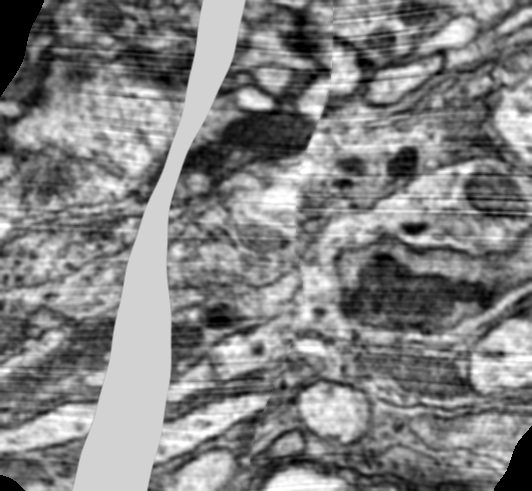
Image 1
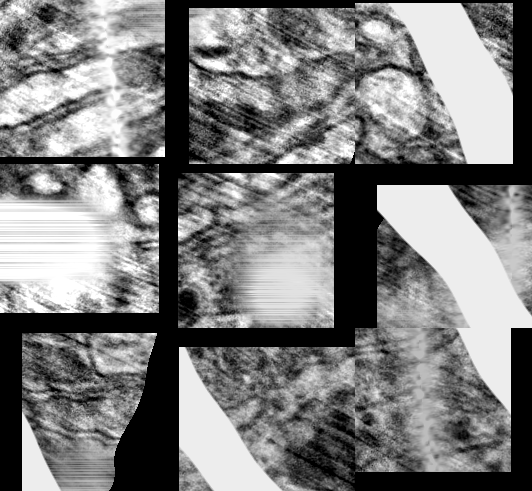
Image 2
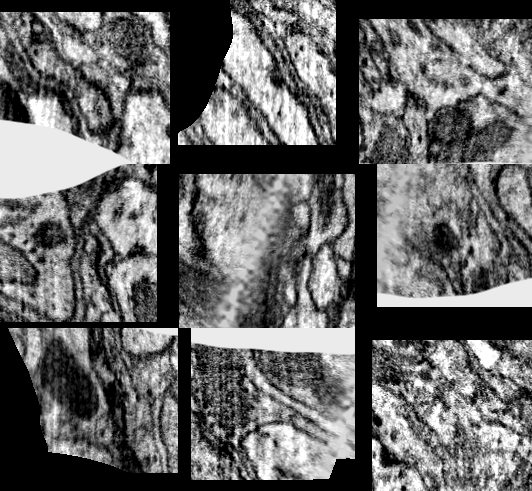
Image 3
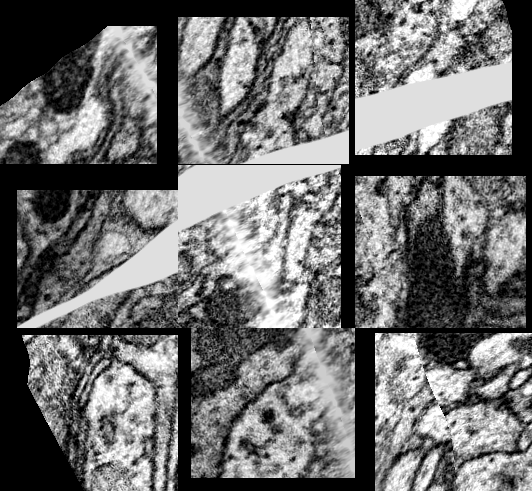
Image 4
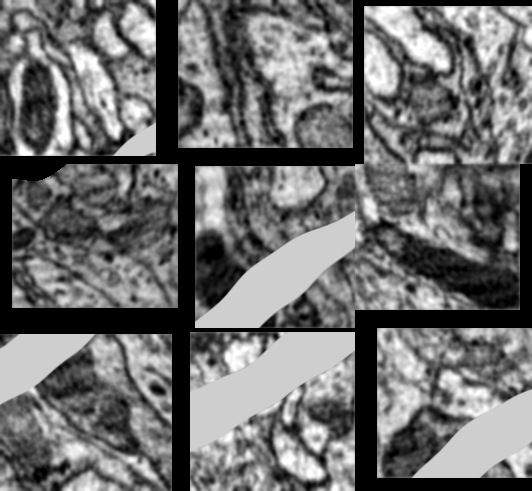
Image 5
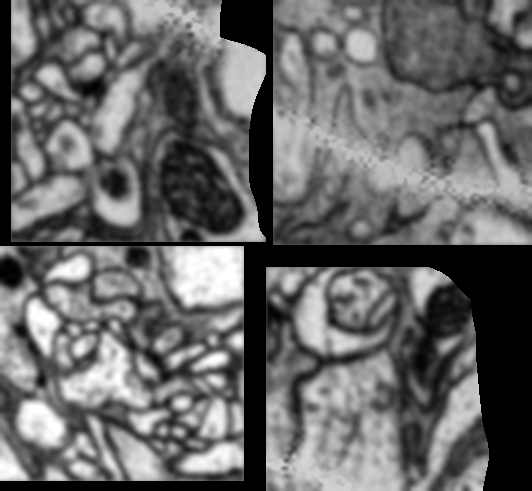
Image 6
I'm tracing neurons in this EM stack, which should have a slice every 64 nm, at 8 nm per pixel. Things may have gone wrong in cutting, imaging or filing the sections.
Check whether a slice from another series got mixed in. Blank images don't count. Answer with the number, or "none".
6

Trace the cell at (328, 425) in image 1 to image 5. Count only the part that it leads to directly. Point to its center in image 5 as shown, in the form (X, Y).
(299, 179)

